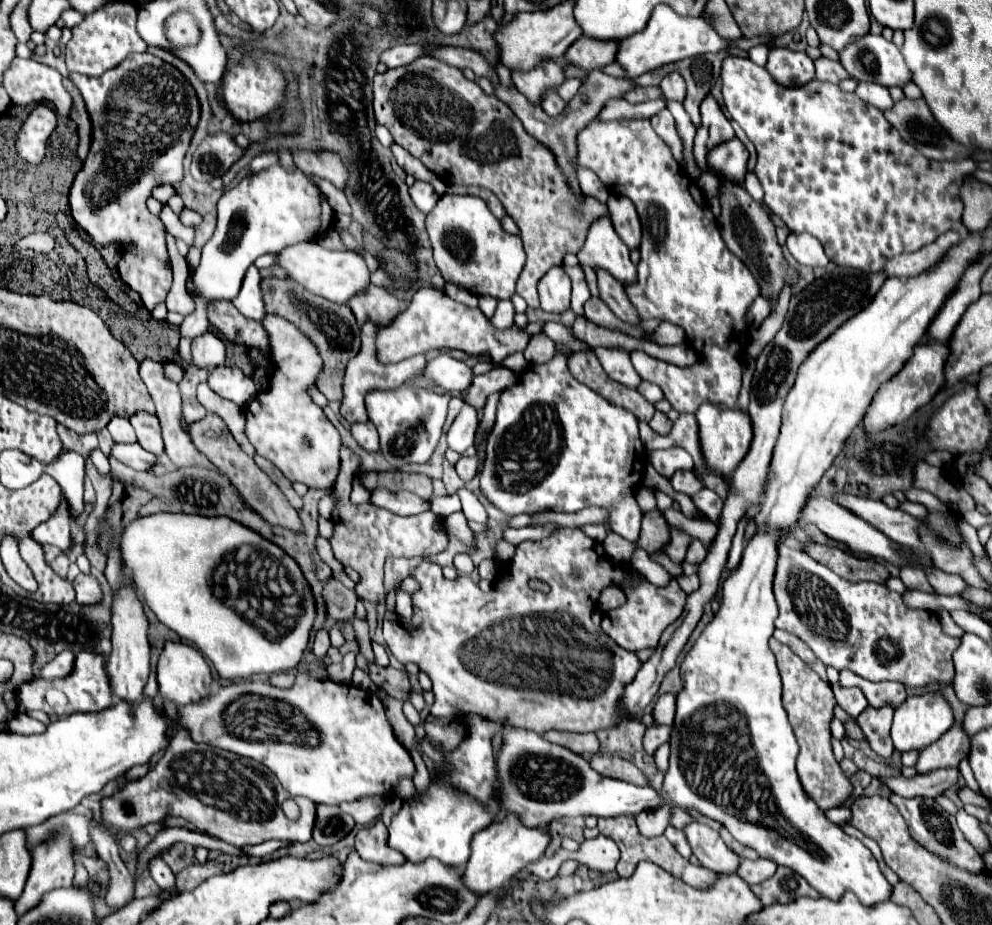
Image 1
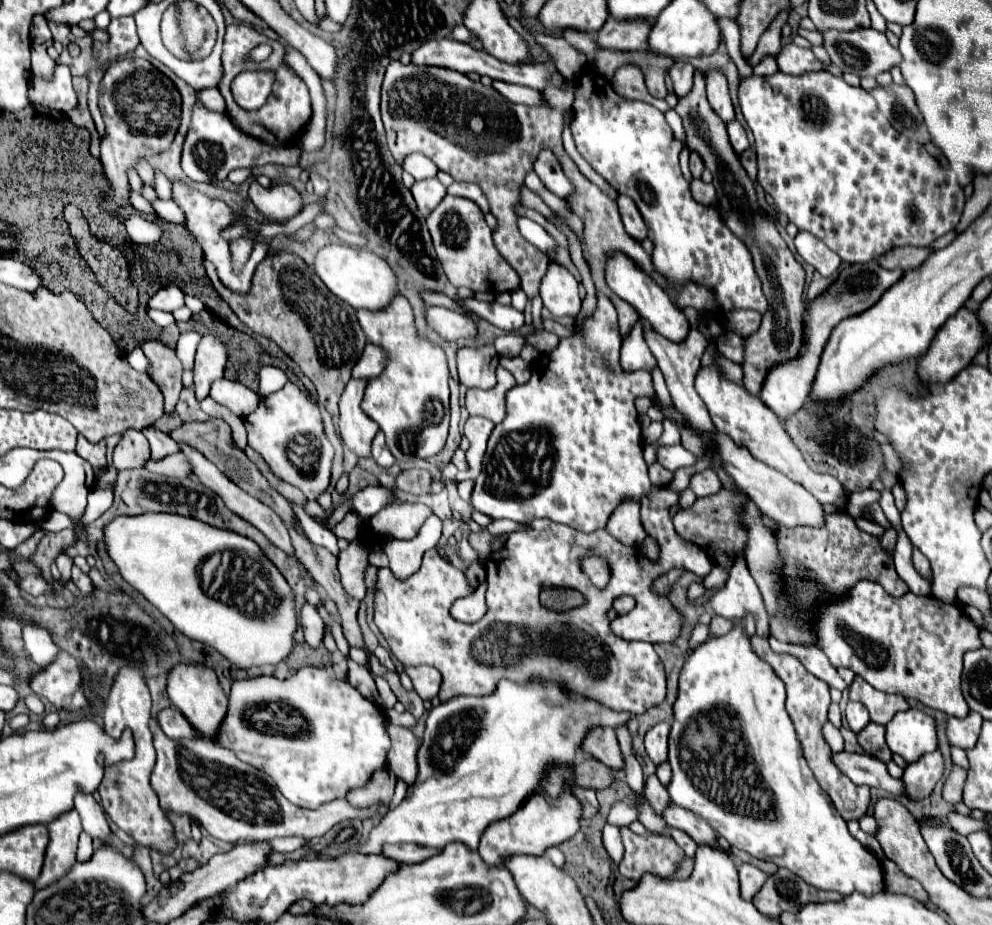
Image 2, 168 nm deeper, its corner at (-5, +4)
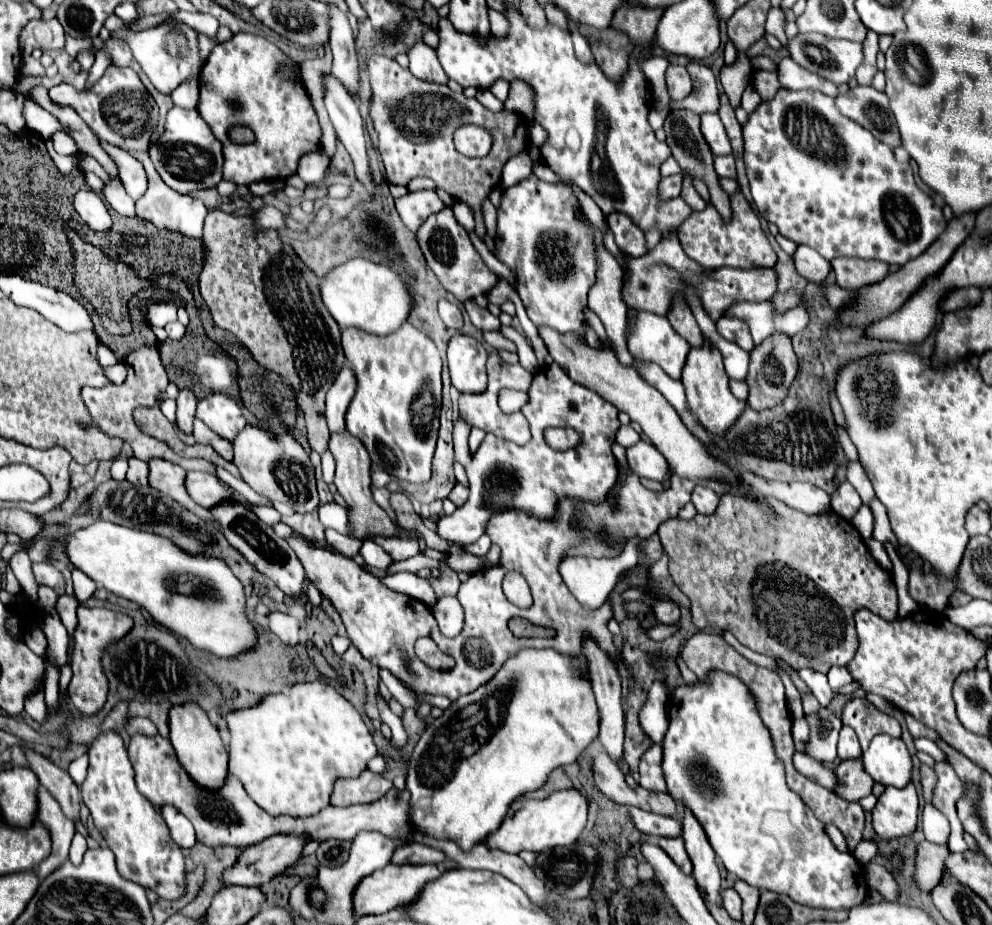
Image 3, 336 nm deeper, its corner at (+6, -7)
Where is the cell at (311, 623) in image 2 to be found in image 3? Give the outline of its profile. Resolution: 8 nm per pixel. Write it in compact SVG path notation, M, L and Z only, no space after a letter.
M273 610L273 612L269 612L267 620L269 620L269 630L275 636L279 636L281 642L285 642L289 646L295 646L299 642L299 622L295 618Z

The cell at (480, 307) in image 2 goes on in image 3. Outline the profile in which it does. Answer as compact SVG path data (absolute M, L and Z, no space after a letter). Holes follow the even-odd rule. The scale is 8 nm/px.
M501 326L501 334L503 334L505 338L509 338L509 340L513 340L513 342L517 344L519 364L523 364L523 368L529 368L529 372L531 372L531 374L535 374L539 366L537 366L537 360L533 360L535 356L533 356L531 346L527 344L527 340L525 340L517 330L513 330L511 326ZM533 370L535 370L535 372L533 372Z

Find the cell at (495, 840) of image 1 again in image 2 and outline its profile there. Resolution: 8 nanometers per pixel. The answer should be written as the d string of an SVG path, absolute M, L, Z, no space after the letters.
M536 791L528 797L516 813L510 817L490 823L480 839L480 857L492 865L504 865L512 855L544 855L548 847L556 847L562 841L570 839L580 829L580 799L578 797L560 797L560 801L552 801L552 797Z

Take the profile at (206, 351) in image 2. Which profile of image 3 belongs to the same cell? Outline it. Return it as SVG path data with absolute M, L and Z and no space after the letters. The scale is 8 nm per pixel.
M181 390L179 396L177 396L177 426L185 434L193 432L195 408L197 408L197 400L195 400L193 392L191 390Z

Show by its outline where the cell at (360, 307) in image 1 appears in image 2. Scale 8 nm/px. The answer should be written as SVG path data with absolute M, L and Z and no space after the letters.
M396 295L390 305L380 311L360 309L356 315L366 337L372 343L382 345L390 357L382 375L368 381L362 401L364 413L380 425L386 435L386 445L398 461L406 461L408 457L428 459L436 455L446 443L450 421L448 367L444 351L418 339L412 307L404 295Z

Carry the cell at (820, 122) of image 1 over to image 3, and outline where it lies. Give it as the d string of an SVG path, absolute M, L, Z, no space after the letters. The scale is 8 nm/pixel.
M781 90L777 92L777 96L765 104L761 104L751 116L749 122L743 126L743 138L745 138L745 168L747 168L747 178L751 184L751 194L753 194L753 202L757 206L757 212L767 218L771 224L777 224L781 236L797 242L797 244L807 244L811 248L815 248L825 260L833 260L837 256L855 256L855 258L865 258L865 260L883 260L889 266L903 266L905 262L917 258L921 252L925 252L929 248L929 244L933 244L933 240L937 240L937 236L945 230L945 218L941 208L937 208L933 204L933 200L923 194L917 186L915 186L915 178L911 172L909 162L897 162L891 148L881 144L873 134L865 132L865 128L861 128L857 122L841 116L841 112L837 112L835 108L835 100L831 96L825 96L821 92L813 92L813 90Z

